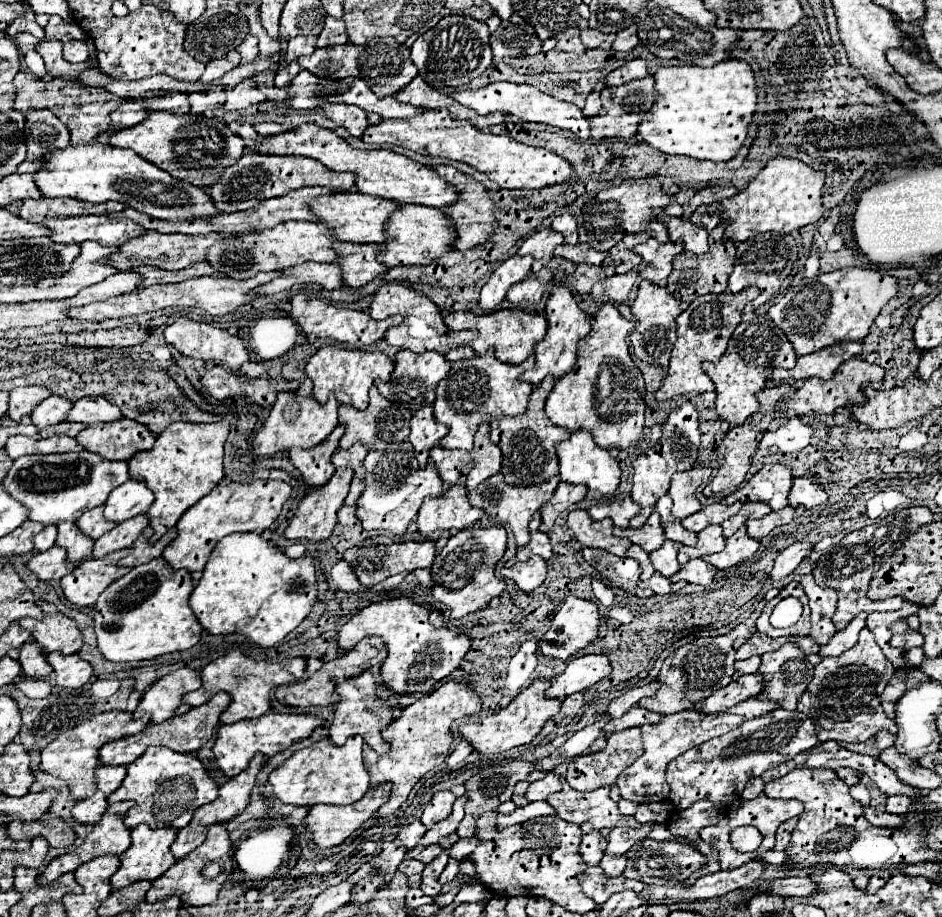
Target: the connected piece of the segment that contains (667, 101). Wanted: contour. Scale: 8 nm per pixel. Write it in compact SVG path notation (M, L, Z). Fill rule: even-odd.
M723 60L711 68L667 66L655 72L657 100L651 116L639 122L639 136L665 154L683 154L699 160L731 160L745 136L757 106L755 78L747 62Z

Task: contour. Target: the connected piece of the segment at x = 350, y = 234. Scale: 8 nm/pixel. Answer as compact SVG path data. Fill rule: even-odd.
M337 192L329 196L321 196L317 200L309 200L309 208L313 208L317 222L333 228L333 236L339 242L355 242L355 244L379 244L385 240L385 220L399 208L393 200L381 200L375 196L359 194L359 192Z

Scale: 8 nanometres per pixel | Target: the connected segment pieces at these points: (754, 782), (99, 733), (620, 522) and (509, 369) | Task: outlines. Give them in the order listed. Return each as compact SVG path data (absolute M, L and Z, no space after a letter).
M751 778L749 784L747 784L745 790L743 790L743 798L747 798L747 800L757 798L757 796L763 792L763 788L765 788L765 782L763 782L761 778Z
M109 710L109 712L97 714L91 720L83 722L83 724L71 728L71 730L65 730L47 748L43 748L43 752L41 752L41 770L49 772L57 778L63 778L69 784L69 790L77 800L89 798L89 796L93 796L95 786L97 786L95 784L95 768L99 766L99 760L97 760L99 748L103 744L111 742L111 740L119 740L123 736L137 734L147 724L149 724L149 716L133 718L133 714L123 712L123 710Z
M625 498L625 500L621 500L621 502L592 506L588 510L588 513L592 520L601 521L605 518L611 518L617 526L627 528L627 526L629 526L629 520L631 520L639 510L640 507L637 506L633 500Z
M487 352L485 356L473 356L453 362L449 376L437 386L437 398L433 402L435 420L449 426L449 434L441 440L443 448L473 448L473 434L483 422L491 422L499 416L517 416L527 410L527 402L533 386L521 382L519 374L523 372L521 364L503 364Z

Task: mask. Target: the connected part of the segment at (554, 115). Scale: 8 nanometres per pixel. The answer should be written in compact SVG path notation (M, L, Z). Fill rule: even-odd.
M495 82L487 84L485 88L479 90L447 90L447 94L457 100L459 104L475 110L477 114L485 116L491 112L503 112L503 114L513 114L523 122L539 122L539 124L549 124L561 130L569 130L577 134L579 138L587 140L589 138L589 118L583 116L583 112L571 104L571 102L561 102L553 96L543 94L541 90L527 86L527 84L511 84L511 82Z

